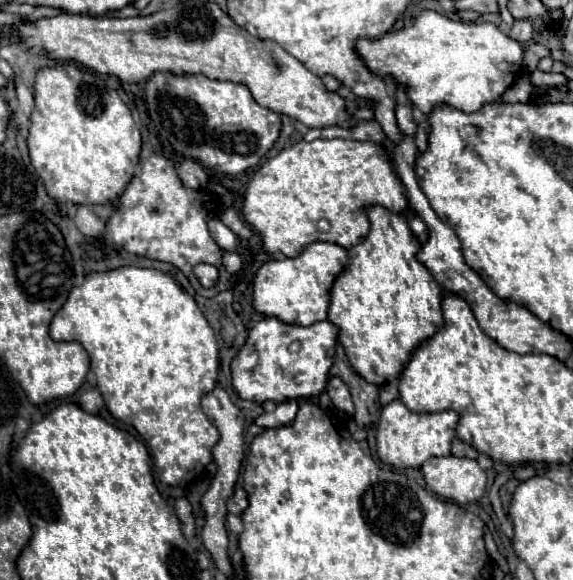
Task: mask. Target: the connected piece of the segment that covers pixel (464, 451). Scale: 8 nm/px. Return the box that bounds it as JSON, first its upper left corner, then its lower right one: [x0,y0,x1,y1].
[451,439,479,459]

